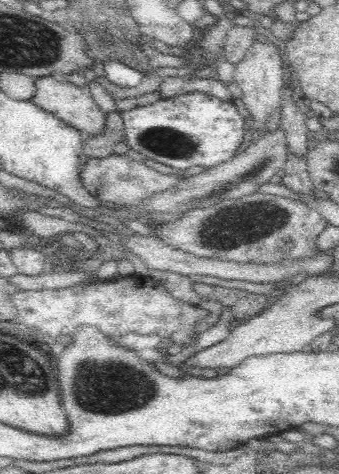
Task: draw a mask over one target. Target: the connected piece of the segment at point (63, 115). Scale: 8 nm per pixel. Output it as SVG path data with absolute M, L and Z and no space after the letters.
M52 75L37 77L34 85L35 94L30 99L36 106L79 129L84 135L96 135L101 132L106 114L101 112L85 88L70 81L59 81Z

